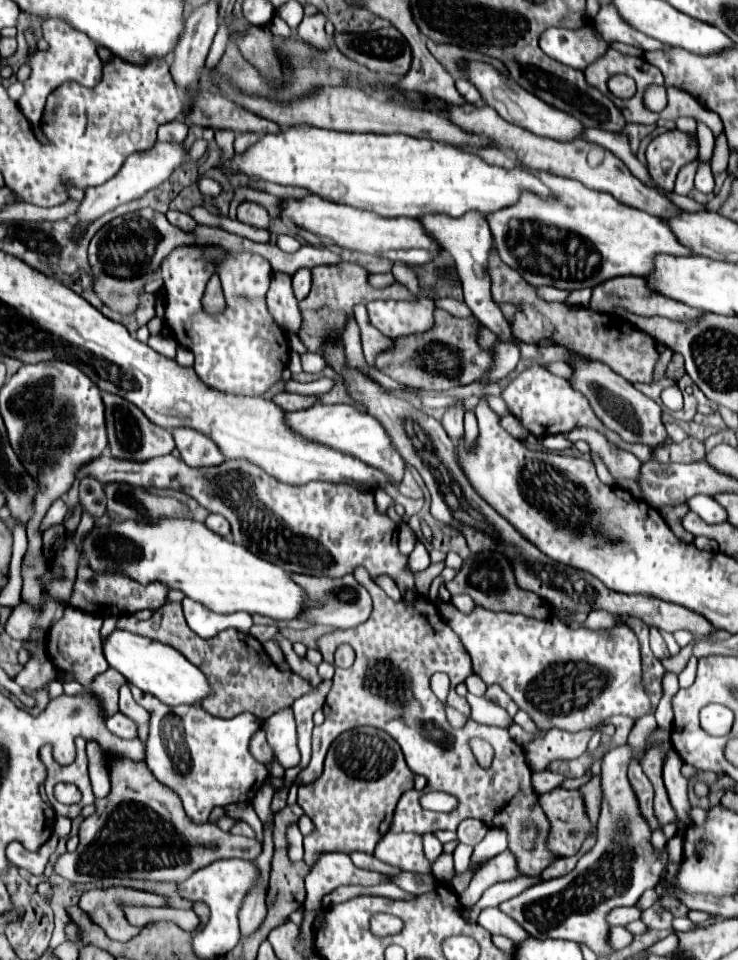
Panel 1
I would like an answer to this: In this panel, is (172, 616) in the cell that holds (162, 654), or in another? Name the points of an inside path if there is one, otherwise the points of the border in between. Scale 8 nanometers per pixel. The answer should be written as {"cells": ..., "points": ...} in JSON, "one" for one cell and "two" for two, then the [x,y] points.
{"cells":"two","points":[[116,630],[130,631],[130,633],[143,635],[144,637],[149,637],[174,647],[190,663],[193,663],[198,669],[202,670],[209,683]]}

